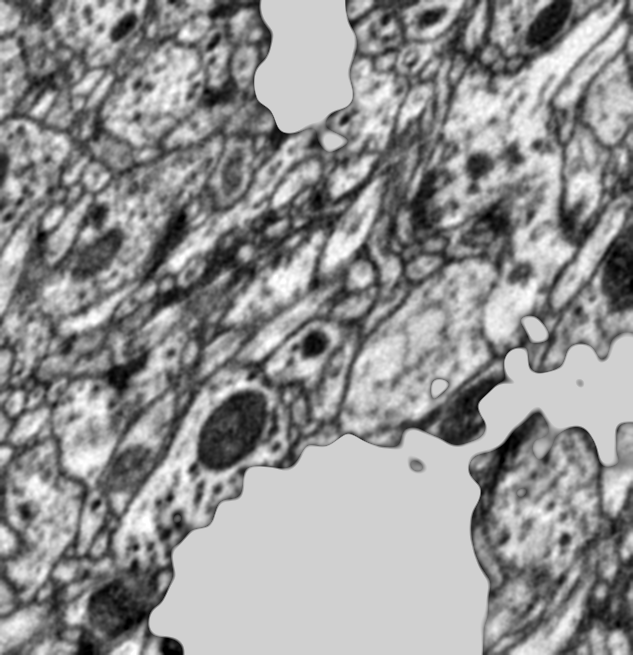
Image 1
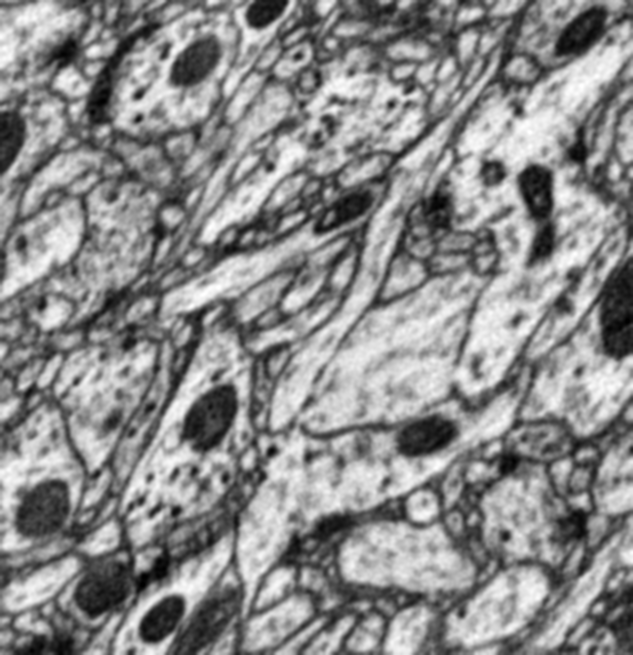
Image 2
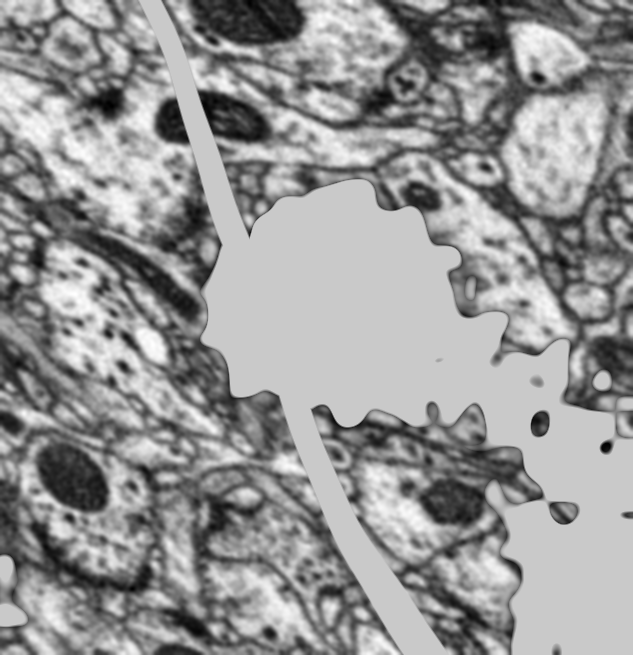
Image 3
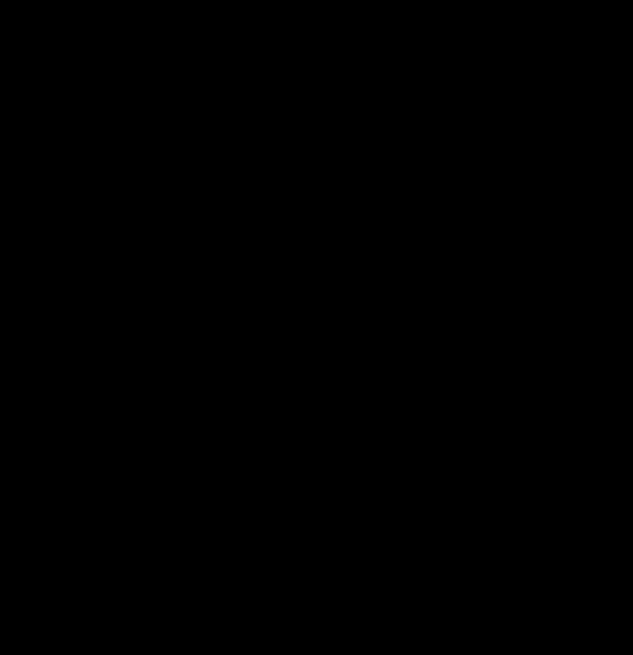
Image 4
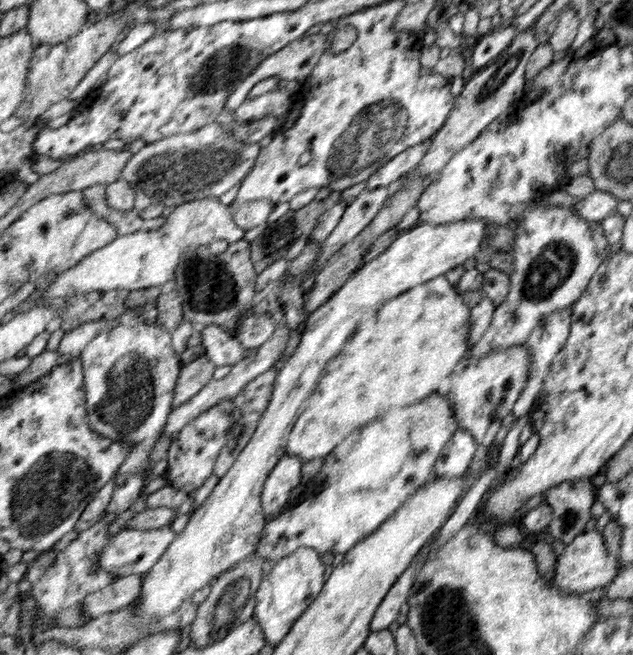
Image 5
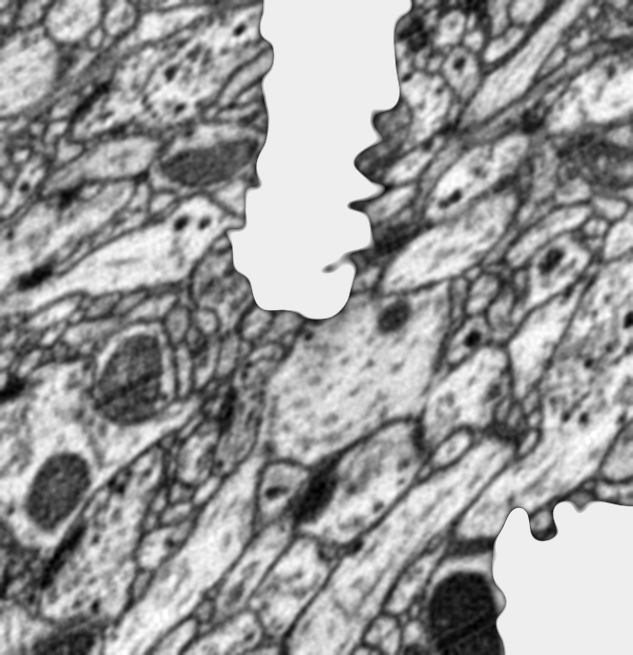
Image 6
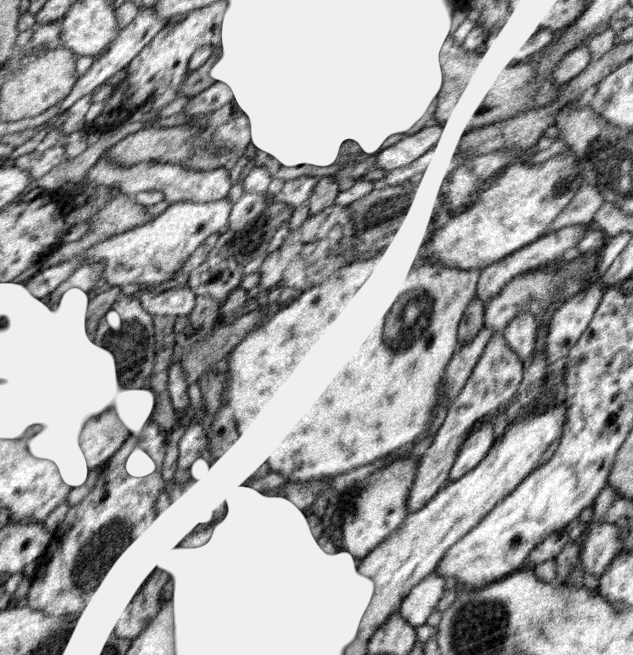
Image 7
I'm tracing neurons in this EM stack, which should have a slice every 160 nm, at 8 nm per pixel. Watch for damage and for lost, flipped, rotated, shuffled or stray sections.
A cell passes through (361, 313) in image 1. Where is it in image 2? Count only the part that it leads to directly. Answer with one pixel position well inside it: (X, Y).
(299, 327)

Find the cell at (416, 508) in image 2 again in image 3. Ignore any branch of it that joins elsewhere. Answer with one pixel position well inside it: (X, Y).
(481, 169)

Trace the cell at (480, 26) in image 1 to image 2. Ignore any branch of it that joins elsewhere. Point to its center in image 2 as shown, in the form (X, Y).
(295, 386)

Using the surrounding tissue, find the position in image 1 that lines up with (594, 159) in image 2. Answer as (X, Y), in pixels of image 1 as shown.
(576, 142)

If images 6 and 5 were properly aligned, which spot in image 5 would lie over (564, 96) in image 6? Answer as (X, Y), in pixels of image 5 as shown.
(554, 95)

